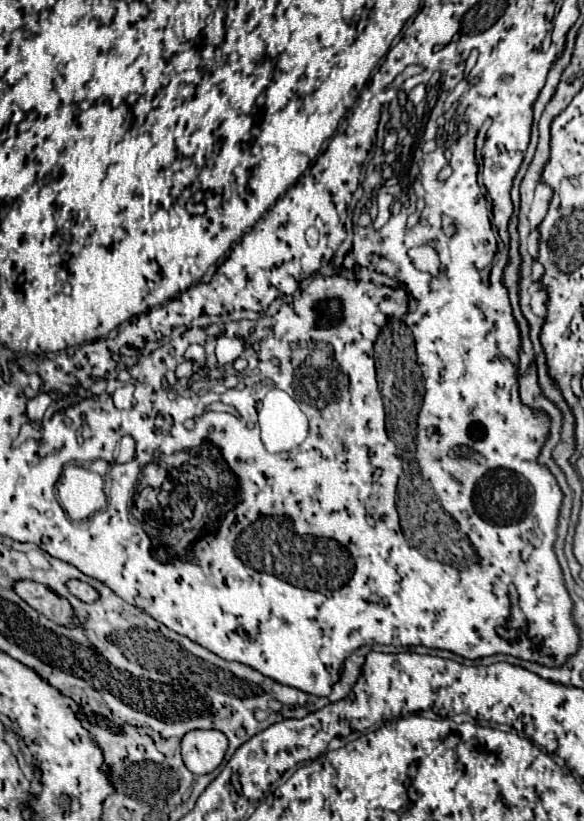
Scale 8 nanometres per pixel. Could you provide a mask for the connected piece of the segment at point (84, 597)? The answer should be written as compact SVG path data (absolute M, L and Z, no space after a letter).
M69 579L69 583L65 583L65 585L81 601L87 601L89 603L89 601L95 601L97 599L97 591L91 585L87 585L87 583L81 583L77 579Z

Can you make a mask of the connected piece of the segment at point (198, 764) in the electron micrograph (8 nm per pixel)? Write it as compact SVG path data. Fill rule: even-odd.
M189 731L181 741L183 761L195 775L205 775L221 765L229 741L221 731Z

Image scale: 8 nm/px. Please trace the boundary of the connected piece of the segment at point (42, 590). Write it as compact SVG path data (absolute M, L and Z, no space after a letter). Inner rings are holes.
M21 579L13 583L13 591L35 611L39 611L41 615L49 617L55 623L61 625L75 625L77 619L73 617L73 609L69 605L67 599L55 595L49 587L37 583L37 581L29 581L29 579Z

